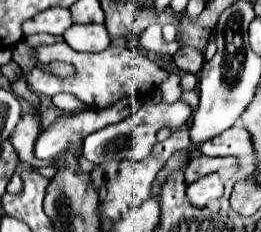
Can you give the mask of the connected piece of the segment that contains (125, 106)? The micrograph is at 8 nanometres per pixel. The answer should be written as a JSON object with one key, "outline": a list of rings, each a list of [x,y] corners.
{"outline":[[[121,99],[115,105],[109,105],[107,109],[85,109],[85,111],[77,111],[77,113],[69,113],[69,115],[59,115],[59,117],[55,117],[55,121],[47,129],[41,131],[41,135],[35,143],[35,155],[39,159],[55,159],[61,153],[65,153],[67,149],[71,149],[73,145],[79,145],[87,135],[91,135],[111,123],[127,119],[135,111],[137,111],[137,105],[133,105],[131,99]]]}

